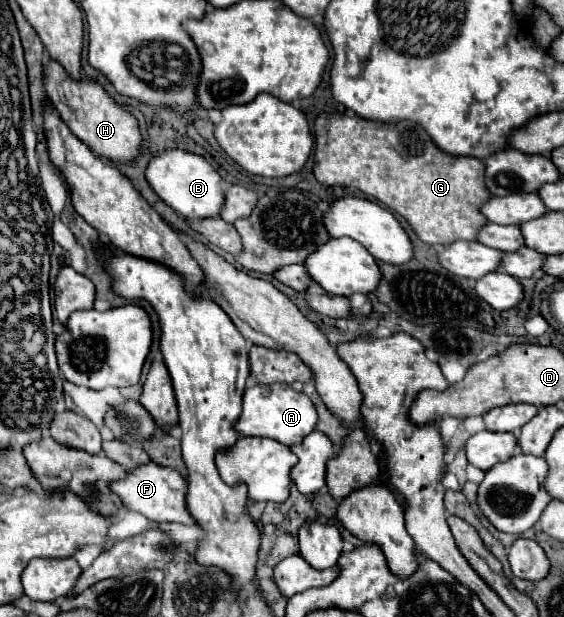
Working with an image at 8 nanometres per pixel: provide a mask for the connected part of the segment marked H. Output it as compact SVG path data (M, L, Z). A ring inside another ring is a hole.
M51 60L43 66L43 82L47 90L47 98L59 112L61 120L69 126L69 130L87 144L93 152L103 158L127 162L139 154L139 124L135 116L121 104L117 104L95 80L73 80L57 60Z

